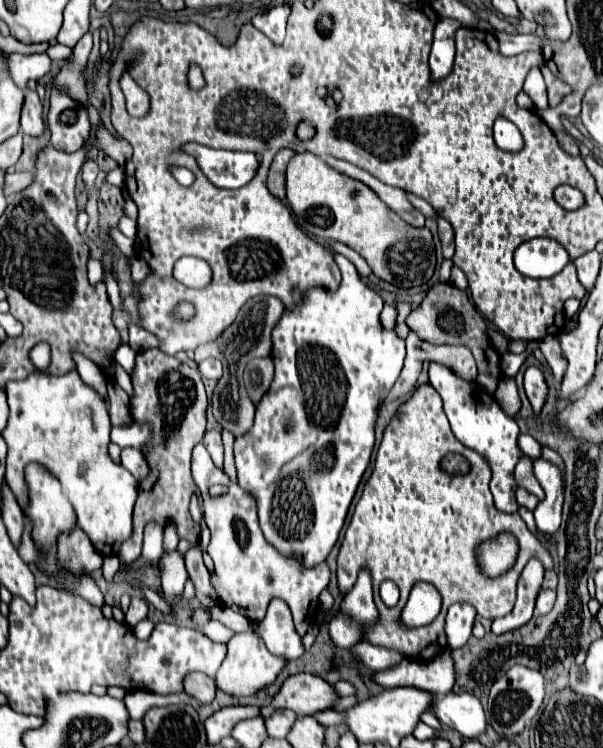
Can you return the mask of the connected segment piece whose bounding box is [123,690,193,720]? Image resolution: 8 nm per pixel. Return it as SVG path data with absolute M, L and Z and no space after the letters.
M131 690L125 694L123 698L129 718L133 720L141 720L145 716L145 712L153 706L169 706L169 704L191 704L193 698L181 694L171 694L171 696L161 696L161 694L151 694L151 692L139 692L139 690Z

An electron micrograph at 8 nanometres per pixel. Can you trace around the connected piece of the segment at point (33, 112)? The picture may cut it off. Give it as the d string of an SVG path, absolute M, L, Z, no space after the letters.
M35 90L25 92L23 108L21 108L21 130L29 136L41 136L45 130L43 122L43 106Z

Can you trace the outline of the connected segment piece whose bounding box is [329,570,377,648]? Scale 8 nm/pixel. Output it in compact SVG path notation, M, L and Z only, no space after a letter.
M363 570L353 590L343 598L341 616L331 620L329 624L331 642L339 648L349 648L361 642L363 626L367 626L369 622L373 624L375 620L377 620L377 608L373 604L371 578L369 572Z

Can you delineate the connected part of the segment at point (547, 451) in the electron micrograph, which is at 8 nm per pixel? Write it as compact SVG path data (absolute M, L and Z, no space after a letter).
M543 446L541 448L541 458L545 458L545 460L549 460L549 462L553 462L559 470L561 470L561 476L563 476L563 482L565 482L565 464L563 464L563 460L561 460L561 456L553 450L553 448L549 448L549 446Z

